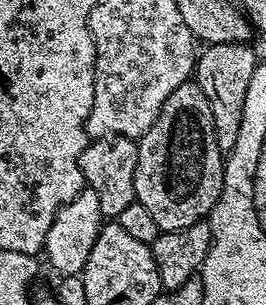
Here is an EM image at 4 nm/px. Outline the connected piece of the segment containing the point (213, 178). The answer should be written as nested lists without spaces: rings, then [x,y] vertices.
[[[194,80],[186,81],[165,99],[153,127],[137,144],[135,199],[153,215],[160,233],[193,227],[211,214],[223,190],[225,154],[217,147],[209,99]]]

